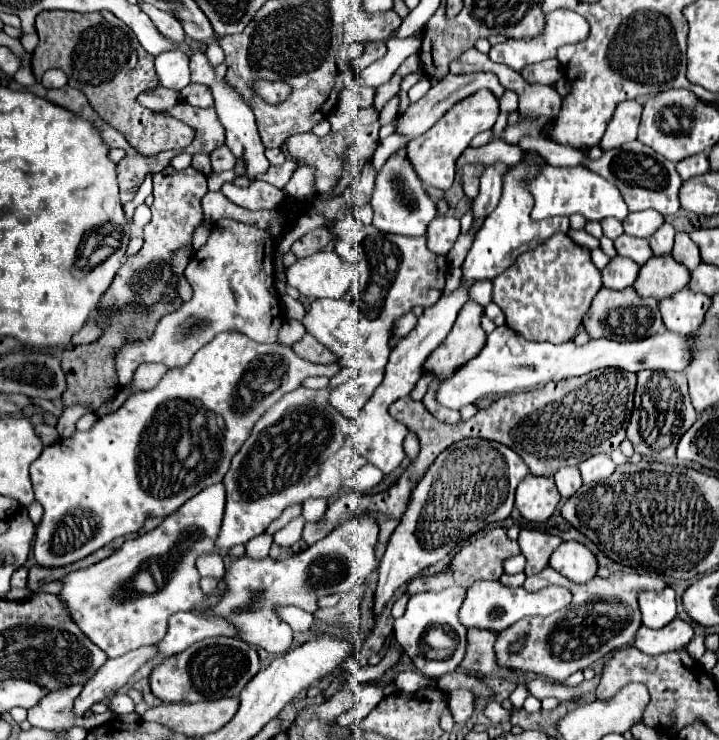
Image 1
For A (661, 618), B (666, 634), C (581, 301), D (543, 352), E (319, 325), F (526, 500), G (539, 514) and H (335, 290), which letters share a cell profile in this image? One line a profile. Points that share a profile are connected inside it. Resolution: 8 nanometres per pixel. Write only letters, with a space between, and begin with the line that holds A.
A
B
C
D
E
F G
H

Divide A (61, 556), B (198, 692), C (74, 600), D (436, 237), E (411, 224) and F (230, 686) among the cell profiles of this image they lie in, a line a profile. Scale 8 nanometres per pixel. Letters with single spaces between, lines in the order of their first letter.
A
B F
C
D
E

